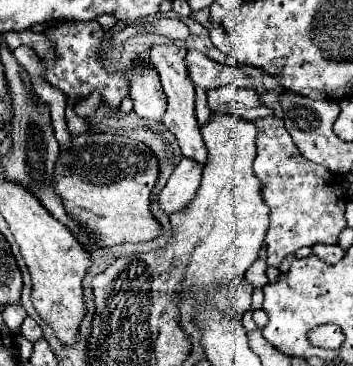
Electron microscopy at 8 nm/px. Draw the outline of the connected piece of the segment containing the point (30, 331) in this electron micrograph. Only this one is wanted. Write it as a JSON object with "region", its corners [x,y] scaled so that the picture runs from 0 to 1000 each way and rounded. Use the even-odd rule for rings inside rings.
{"region":[[[71,866],[71,877],[65,877],[65,893],[59,893],[59,915],[76,926],[76,932],[88,932],[88,937],[99,937],[99,932],[110,932],[116,926],[116,893],[88,872],[88,866]]]}

